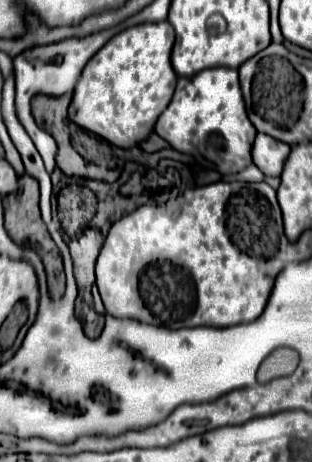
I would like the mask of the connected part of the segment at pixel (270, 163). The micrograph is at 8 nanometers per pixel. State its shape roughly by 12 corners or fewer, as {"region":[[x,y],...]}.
{"region":[[256,136],[252,158],[266,176],[280,176],[288,144]]}

